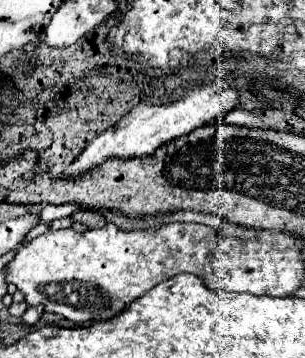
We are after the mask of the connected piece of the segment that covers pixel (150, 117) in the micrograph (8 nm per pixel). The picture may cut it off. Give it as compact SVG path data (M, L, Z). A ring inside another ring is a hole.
M217 80L211 86L199 86L199 88L191 88L181 100L173 102L173 104L161 104L161 106L147 106L147 104L139 104L135 106L125 118L121 118L121 122L113 128L109 128L107 132L103 132L101 136L97 136L79 156L81 166L87 166L87 170L97 168L99 164L103 164L109 158L121 158L121 160L129 160L129 158L139 158L139 156L149 156L153 154L161 144L189 134L193 128L199 128L207 122L219 120L223 118L227 112L231 112L237 104L237 90L231 88L225 80Z

